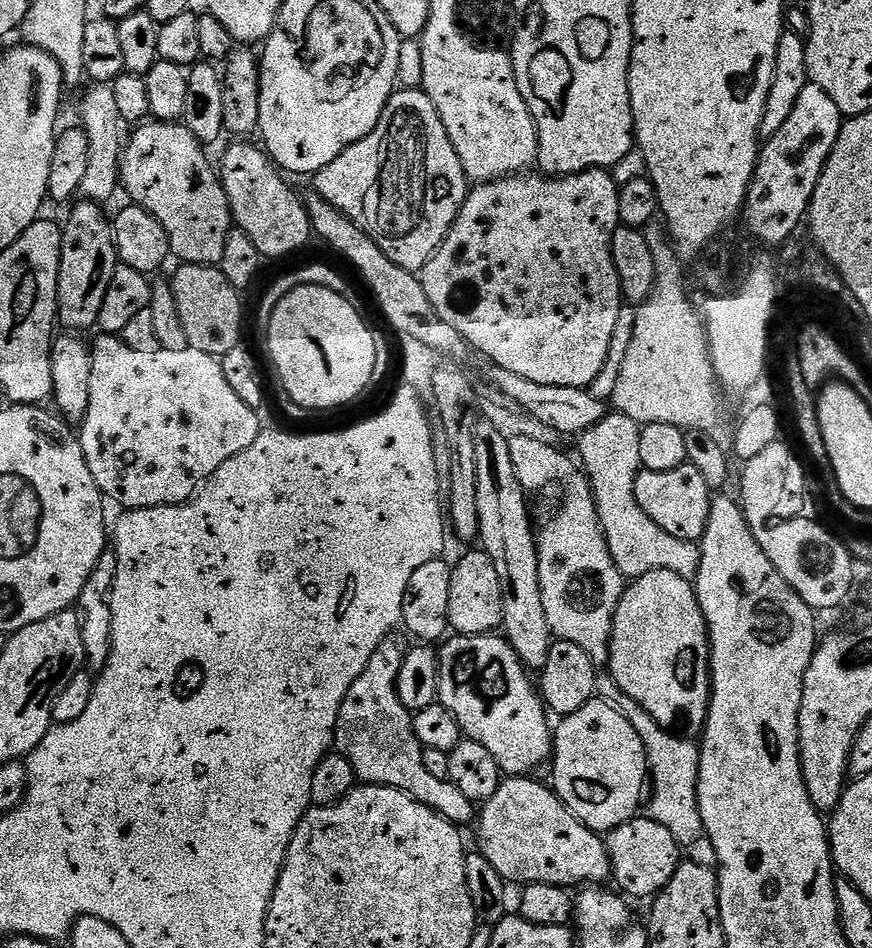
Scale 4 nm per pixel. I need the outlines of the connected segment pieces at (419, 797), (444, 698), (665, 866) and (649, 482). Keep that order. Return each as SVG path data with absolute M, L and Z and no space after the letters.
M385 642L370 660L370 666L348 692L340 707L336 723L334 748L350 762L357 781L378 788L393 788L405 792L420 804L434 809L442 818L457 826L473 823L474 805L456 785L438 781L427 773L423 764L425 749L416 737L413 713L402 706L398 685L400 671L406 659L405 649L393 642Z
M492 634L469 644L469 648L458 649L456 657L439 653L439 703L458 722L467 739L490 750L501 773L531 777L535 768L545 767L554 755L554 732L548 729L549 717L541 693L507 639Z
M637 818L616 829L607 837L606 849L612 863L611 875L621 888L619 891L629 901L659 897L682 865L680 843L676 841L674 834L670 834L670 830L666 830L666 826L651 818Z
M685 466L674 472L641 471L636 478L636 497L638 506L642 506L642 510L658 527L666 530L666 534L685 542L703 540L713 497L708 483L696 468Z

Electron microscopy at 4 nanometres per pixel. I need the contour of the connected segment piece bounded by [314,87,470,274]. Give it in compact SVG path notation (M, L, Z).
M406 87L392 93L386 102L386 110L382 110L382 118L378 118L378 126L374 126L366 138L338 154L330 166L315 173L314 180L318 196L371 235L393 262L415 274L423 269L447 238L470 191L468 176L434 102L420 88Z

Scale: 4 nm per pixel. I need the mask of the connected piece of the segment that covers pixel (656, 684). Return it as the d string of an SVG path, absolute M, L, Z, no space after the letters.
M651 572L641 576L625 591L612 623L612 643L606 668L616 685L631 700L638 702L638 706L642 706L642 710L646 710L661 728L684 738L696 738L703 733L712 702L712 649L691 579L676 572Z

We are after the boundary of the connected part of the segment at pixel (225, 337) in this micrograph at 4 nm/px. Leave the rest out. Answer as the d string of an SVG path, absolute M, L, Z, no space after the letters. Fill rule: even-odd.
M181 263L176 277L170 280L172 293L182 314L182 327L186 329L188 347L222 358L241 343L240 296L219 267L207 264Z

